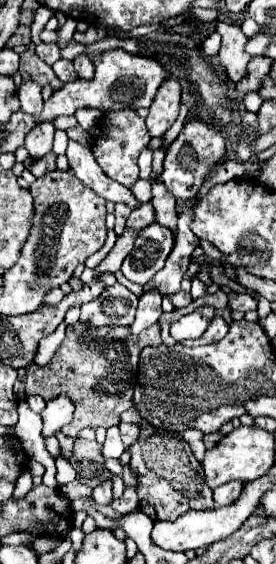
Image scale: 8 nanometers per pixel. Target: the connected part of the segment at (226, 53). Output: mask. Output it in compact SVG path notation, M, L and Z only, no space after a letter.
M218 23L216 31L222 35L222 47L218 53L218 61L228 73L232 83L238 83L248 67L250 55L244 51L248 37L242 33L240 25L228 25L228 23Z

